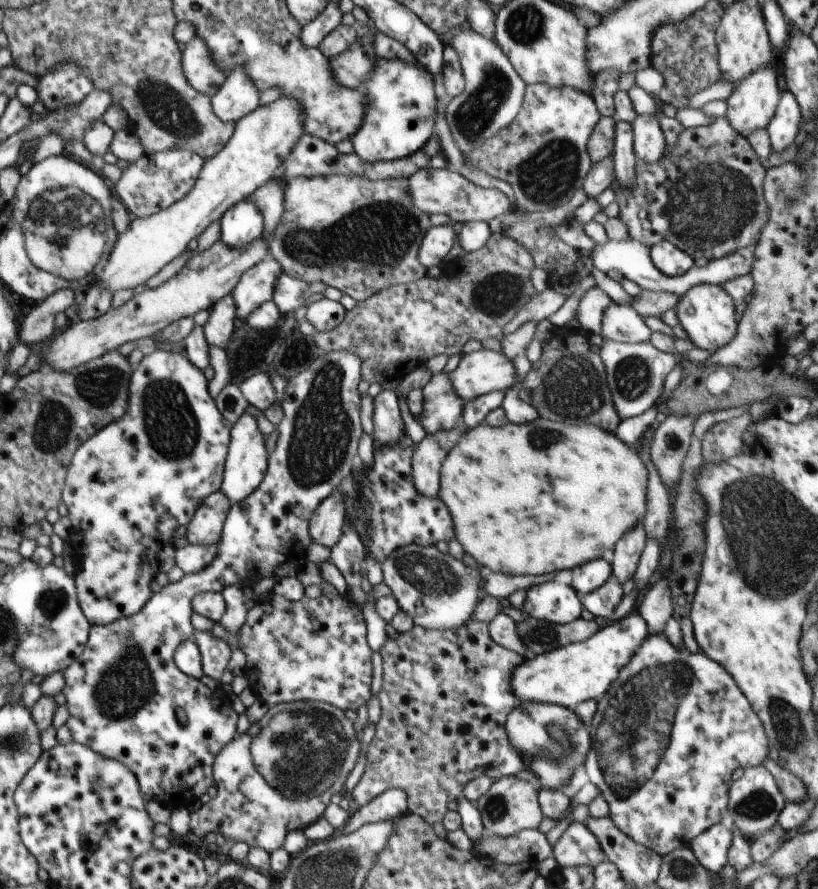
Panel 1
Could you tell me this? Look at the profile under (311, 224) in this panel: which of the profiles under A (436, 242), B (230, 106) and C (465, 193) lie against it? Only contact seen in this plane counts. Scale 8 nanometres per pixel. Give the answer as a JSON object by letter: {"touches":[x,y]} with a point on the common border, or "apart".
{"A":{"touches":[419,247]},"B":"apart","C":{"touches":[411,200]}}

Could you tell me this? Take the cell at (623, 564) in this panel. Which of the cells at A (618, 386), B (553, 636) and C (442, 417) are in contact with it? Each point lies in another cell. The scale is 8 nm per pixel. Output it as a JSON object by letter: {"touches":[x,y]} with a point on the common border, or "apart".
{"A":"apart","B":"apart","C":"apart"}

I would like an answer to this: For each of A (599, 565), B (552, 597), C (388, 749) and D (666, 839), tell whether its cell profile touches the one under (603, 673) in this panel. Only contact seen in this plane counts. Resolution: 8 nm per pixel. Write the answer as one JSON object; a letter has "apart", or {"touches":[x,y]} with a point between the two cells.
{"A":"apart","B":"apart","C":{"touches":[511,680]},"D":{"touches":[624,667]}}

